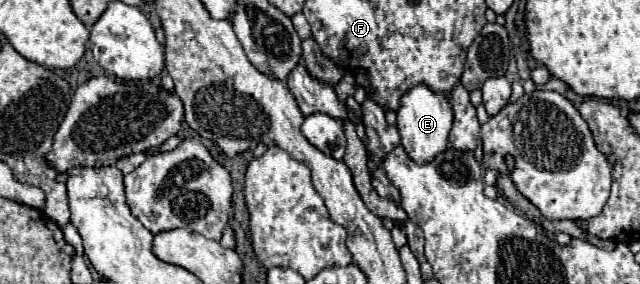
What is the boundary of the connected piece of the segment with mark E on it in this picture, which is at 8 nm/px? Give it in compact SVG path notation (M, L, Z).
M419 84L401 98L401 108L397 110L397 128L401 134L401 146L405 148L405 152L413 162L417 164L433 162L433 158L447 148L451 124L453 124L453 110L449 96L431 92L425 84Z

